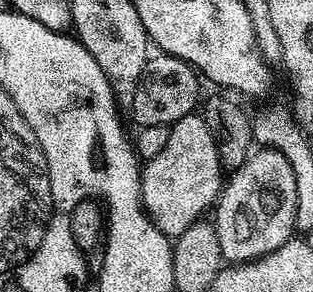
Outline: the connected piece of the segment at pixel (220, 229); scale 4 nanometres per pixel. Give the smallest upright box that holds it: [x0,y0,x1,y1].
[212,151,297,265]

